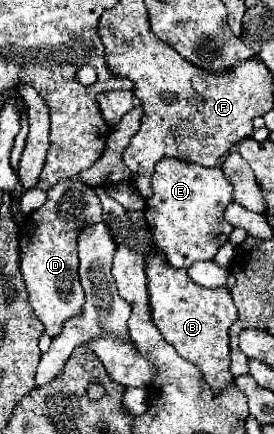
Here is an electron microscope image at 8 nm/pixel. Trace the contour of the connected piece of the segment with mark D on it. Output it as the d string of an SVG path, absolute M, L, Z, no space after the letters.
M77 178L61 180L47 190L47 202L35 212L27 214L21 224L19 246L21 246L21 274L27 286L29 304L35 316L43 322L45 332L55 338L67 320L81 314L85 304L85 292L79 282L79 258L77 258L77 236L85 224L103 220L103 208L97 194L81 184Z

